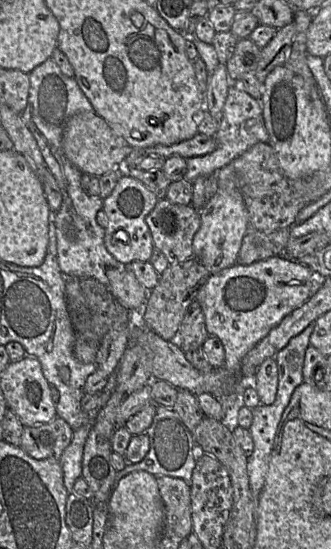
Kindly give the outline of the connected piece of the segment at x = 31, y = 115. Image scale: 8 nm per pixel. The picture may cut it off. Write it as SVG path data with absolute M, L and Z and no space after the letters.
M49 58L30 73L29 97L21 117L35 137L46 165L61 190L62 203L53 213L56 228L57 259L61 272L66 277L93 278L107 286L106 270L122 265L106 249L105 229L96 221L96 215L103 209L100 196L89 196L82 188L82 172L65 156L62 147L63 130L68 120L78 113L94 112L88 98L76 80L64 75L57 63Z

